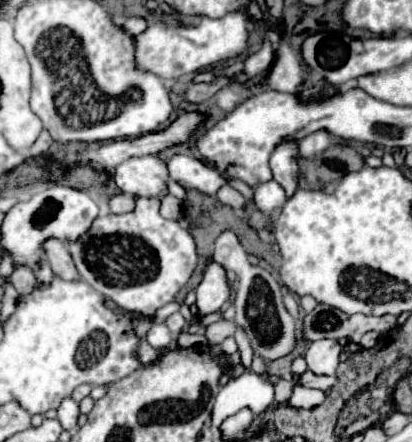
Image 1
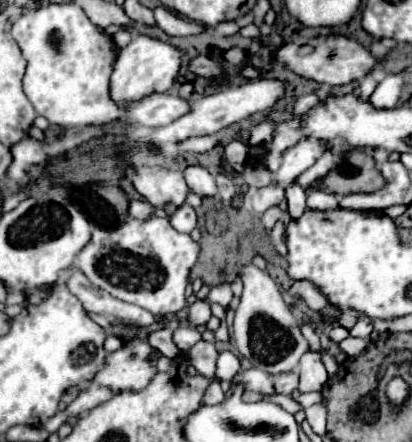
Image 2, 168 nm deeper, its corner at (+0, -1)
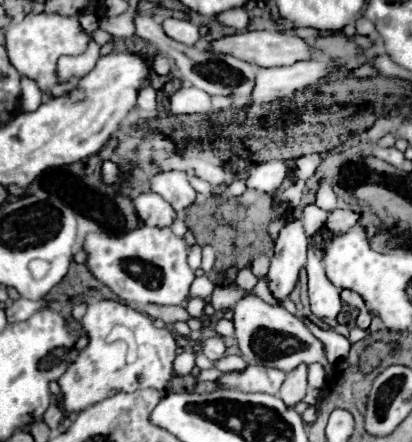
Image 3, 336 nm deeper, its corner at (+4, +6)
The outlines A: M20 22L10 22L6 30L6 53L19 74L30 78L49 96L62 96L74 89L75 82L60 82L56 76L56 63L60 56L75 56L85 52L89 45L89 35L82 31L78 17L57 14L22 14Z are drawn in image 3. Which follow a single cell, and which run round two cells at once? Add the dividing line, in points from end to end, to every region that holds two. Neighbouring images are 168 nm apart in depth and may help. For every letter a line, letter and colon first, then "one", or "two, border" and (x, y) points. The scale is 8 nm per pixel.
A: one

